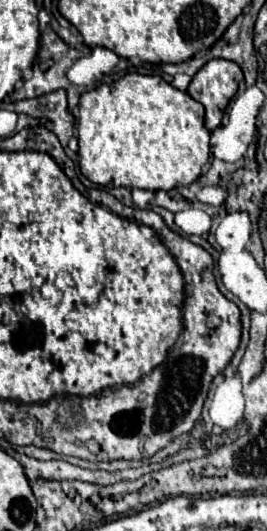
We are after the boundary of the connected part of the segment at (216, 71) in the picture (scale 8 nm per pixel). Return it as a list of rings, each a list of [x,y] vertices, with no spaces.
[[[212,59],[194,75],[188,95],[204,105],[208,131],[220,125],[230,99],[238,91],[238,77],[244,77],[242,69],[226,59]]]

